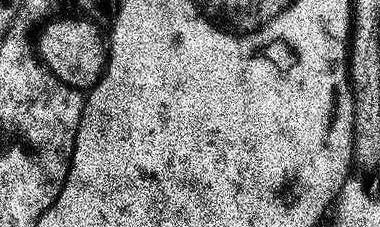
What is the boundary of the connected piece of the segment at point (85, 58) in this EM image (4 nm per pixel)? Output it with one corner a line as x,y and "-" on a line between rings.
54,17
41,29
41,36
35,40
35,49
47,69
63,84
82,92
92,91
93,85
105,72
107,61
107,38
93,22
85,18

